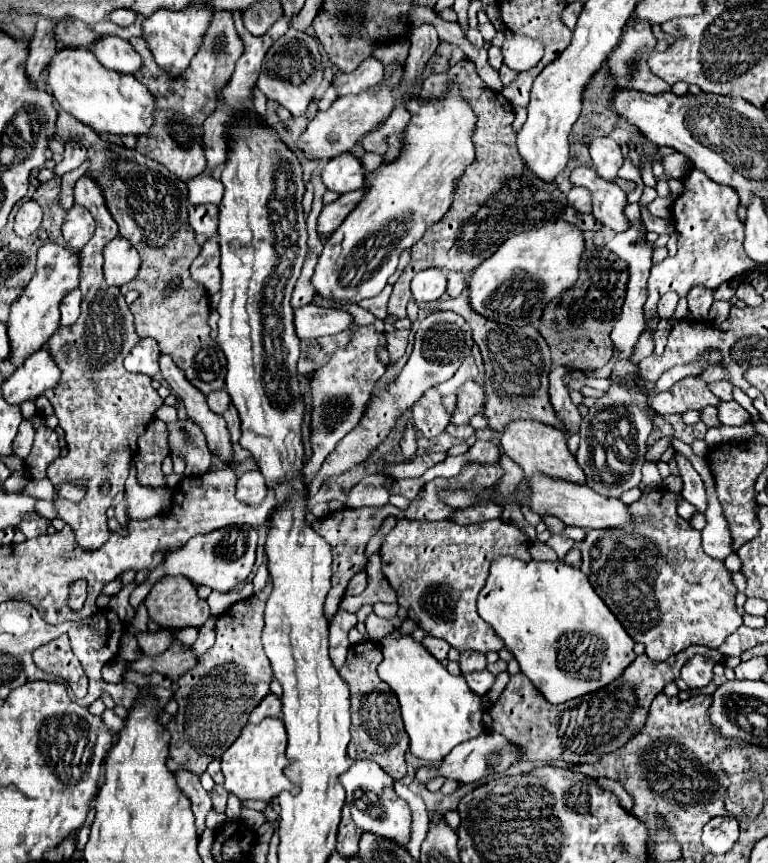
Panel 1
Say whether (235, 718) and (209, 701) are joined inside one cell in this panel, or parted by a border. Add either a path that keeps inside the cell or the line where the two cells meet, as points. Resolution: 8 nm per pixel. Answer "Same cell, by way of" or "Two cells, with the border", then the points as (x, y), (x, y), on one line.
Same cell, by way of (222, 707)

